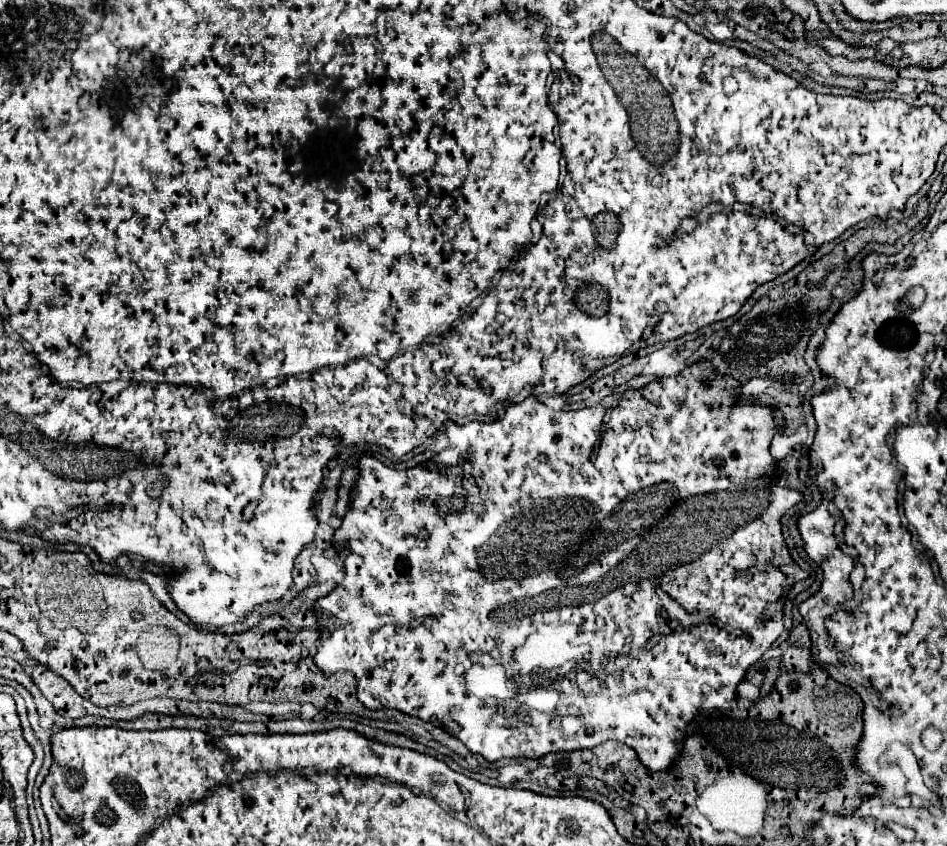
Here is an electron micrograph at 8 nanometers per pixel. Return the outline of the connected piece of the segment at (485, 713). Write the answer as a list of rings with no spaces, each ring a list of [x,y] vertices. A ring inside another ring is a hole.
[[[704,362],[692,364],[678,376],[660,378],[656,382],[646,384],[644,388],[626,390],[624,394],[612,396],[616,400],[612,400],[610,404],[612,408],[608,408],[607,411],[606,402],[602,400],[592,408],[582,408],[576,412],[554,412],[542,402],[538,402],[534,396],[530,396],[520,404],[508,406],[504,416],[496,422],[468,422],[464,426],[452,422],[446,434],[450,436],[450,446],[464,446],[464,460],[446,466],[446,472],[434,472],[434,468],[426,466],[414,466],[400,472],[388,468],[386,464],[382,464],[372,456],[364,456],[358,462],[360,478],[352,488],[350,494],[352,500],[348,504],[348,512],[342,520],[342,526],[334,534],[336,544],[342,544],[344,540],[348,542],[344,580],[328,596],[316,602],[316,610],[324,616],[322,624],[328,624],[322,626],[322,642],[318,646],[318,654],[314,656],[316,666],[326,676],[332,676],[338,670],[354,674],[358,682],[356,688],[358,700],[366,708],[370,710],[394,708],[404,714],[416,716],[424,722],[430,722],[438,728],[444,728],[448,734],[456,736],[470,752],[476,752],[490,762],[500,758],[542,758],[548,752],[584,750],[584,748],[594,748],[606,740],[616,740],[634,748],[646,768],[654,772],[668,770],[678,754],[682,738],[686,736],[686,724],[696,716],[698,708],[730,710],[732,700],[736,698],[736,686],[744,678],[746,670],[782,634],[784,624],[780,608],[774,610],[774,614],[770,616],[772,619],[764,618],[766,621],[762,621],[761,616],[764,614],[766,604],[782,596],[782,590],[784,586],[788,586],[788,580],[798,582],[808,578],[808,572],[804,572],[790,558],[780,532],[782,514],[796,502],[800,502],[802,494],[796,490],[780,488],[768,480],[772,464],[768,446],[772,442],[772,436],[778,432],[778,420],[774,420],[774,410],[758,402],[738,406],[734,390],[726,390],[726,386],[734,386],[734,382],[714,382],[714,386],[706,386],[704,378],[706,376],[714,378],[714,374],[708,372],[710,366],[704,366]],[[602,418],[606,434],[600,437],[596,432],[602,428]],[[598,440],[598,449],[592,461],[594,442]],[[660,580],[662,580],[662,590],[670,594],[678,604],[682,604],[688,612],[710,610],[710,616],[716,618],[718,622],[728,622],[730,626],[740,628],[740,637],[738,634],[736,637],[722,636],[724,630],[714,628],[714,623],[682,628],[680,622],[670,620],[662,610],[662,602],[656,594],[656,586],[660,586]],[[662,626],[668,626],[670,632],[660,634],[660,640],[652,644]],[[514,650],[516,658],[524,660],[528,666],[534,666],[534,670],[528,670],[528,674],[524,674],[522,666],[518,666],[514,660]],[[474,664],[486,668],[502,664],[508,672],[502,680],[502,686],[506,684],[506,690],[510,690],[508,694],[516,694],[518,700],[514,696],[480,698],[472,694],[466,686],[464,676]],[[518,682],[536,682],[536,686],[562,686],[564,690],[558,706],[552,712],[538,712],[526,706],[524,702],[528,702],[532,692],[536,694],[536,690],[540,688],[518,690],[520,688]]]

